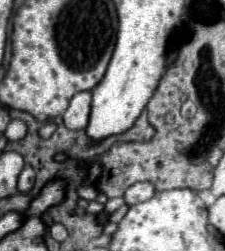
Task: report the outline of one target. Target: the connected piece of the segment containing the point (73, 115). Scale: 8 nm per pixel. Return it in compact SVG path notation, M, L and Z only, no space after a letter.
M80 91L72 97L68 109L64 111L64 123L68 129L84 129L88 125L90 117L90 105L92 105L92 93Z

